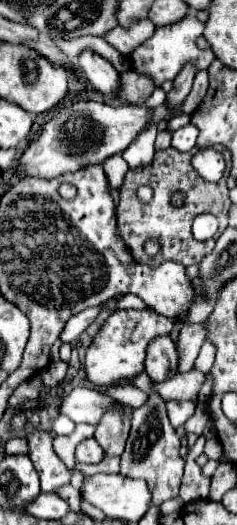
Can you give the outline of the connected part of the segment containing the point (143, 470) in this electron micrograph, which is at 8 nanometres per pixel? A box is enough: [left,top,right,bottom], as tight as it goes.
[121,392,183,506]

